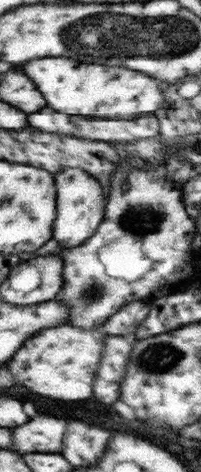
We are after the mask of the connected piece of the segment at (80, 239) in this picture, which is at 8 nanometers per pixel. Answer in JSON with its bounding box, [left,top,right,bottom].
[55,167,107,249]

